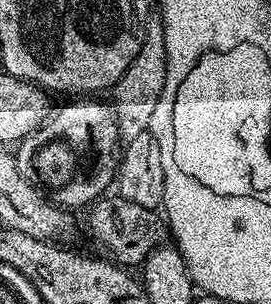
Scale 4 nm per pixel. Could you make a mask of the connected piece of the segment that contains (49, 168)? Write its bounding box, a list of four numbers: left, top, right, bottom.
[16,99,120,211]

